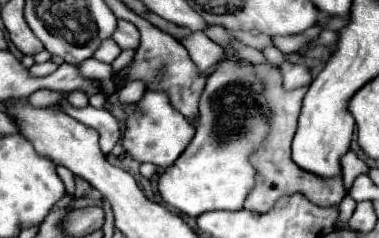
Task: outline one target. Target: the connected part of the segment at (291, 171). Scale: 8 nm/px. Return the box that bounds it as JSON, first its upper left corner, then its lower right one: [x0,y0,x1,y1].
[244,66,346,214]

